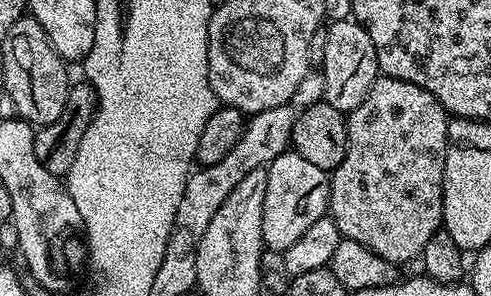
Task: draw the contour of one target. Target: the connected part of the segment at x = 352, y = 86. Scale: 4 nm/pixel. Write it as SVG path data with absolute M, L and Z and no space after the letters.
M354 20L335 22L328 25L325 56L321 73L324 78L324 94L322 101L333 104L342 114L350 114L369 96L369 88L373 88L375 79L380 77L381 71L377 52L373 48L373 40L369 40L369 32Z

